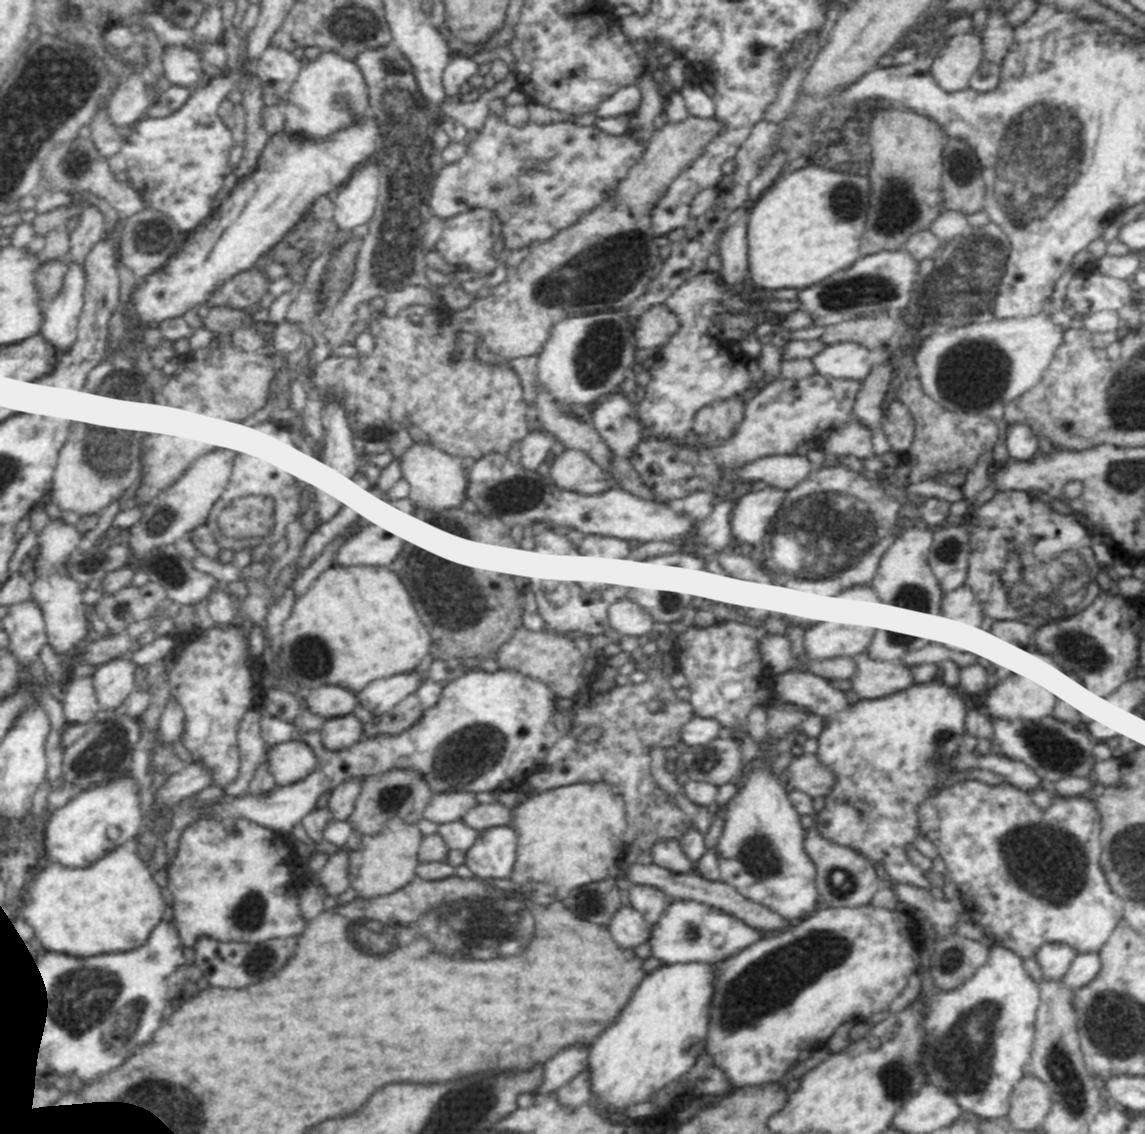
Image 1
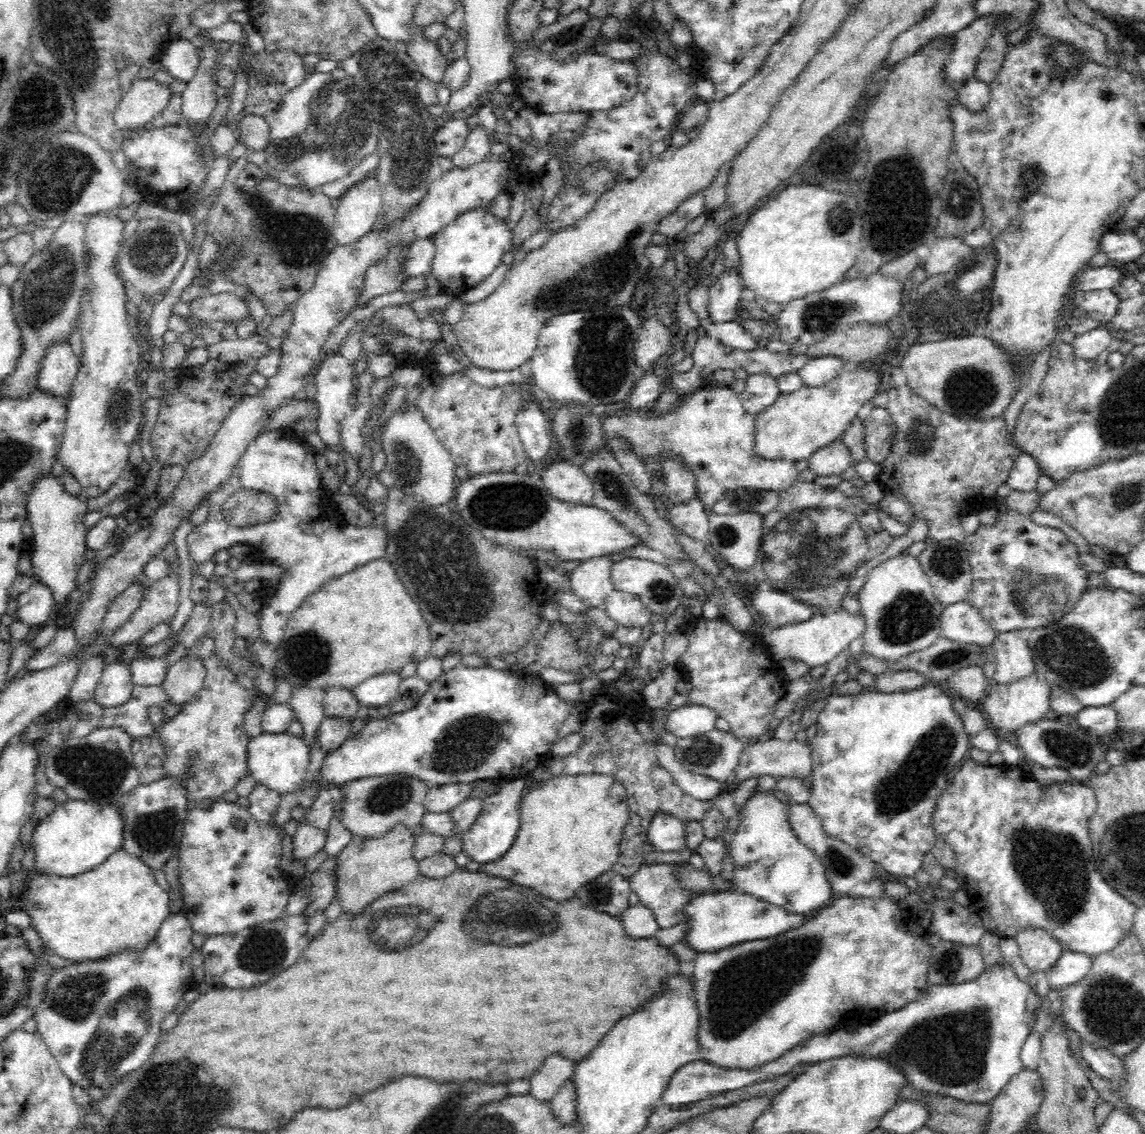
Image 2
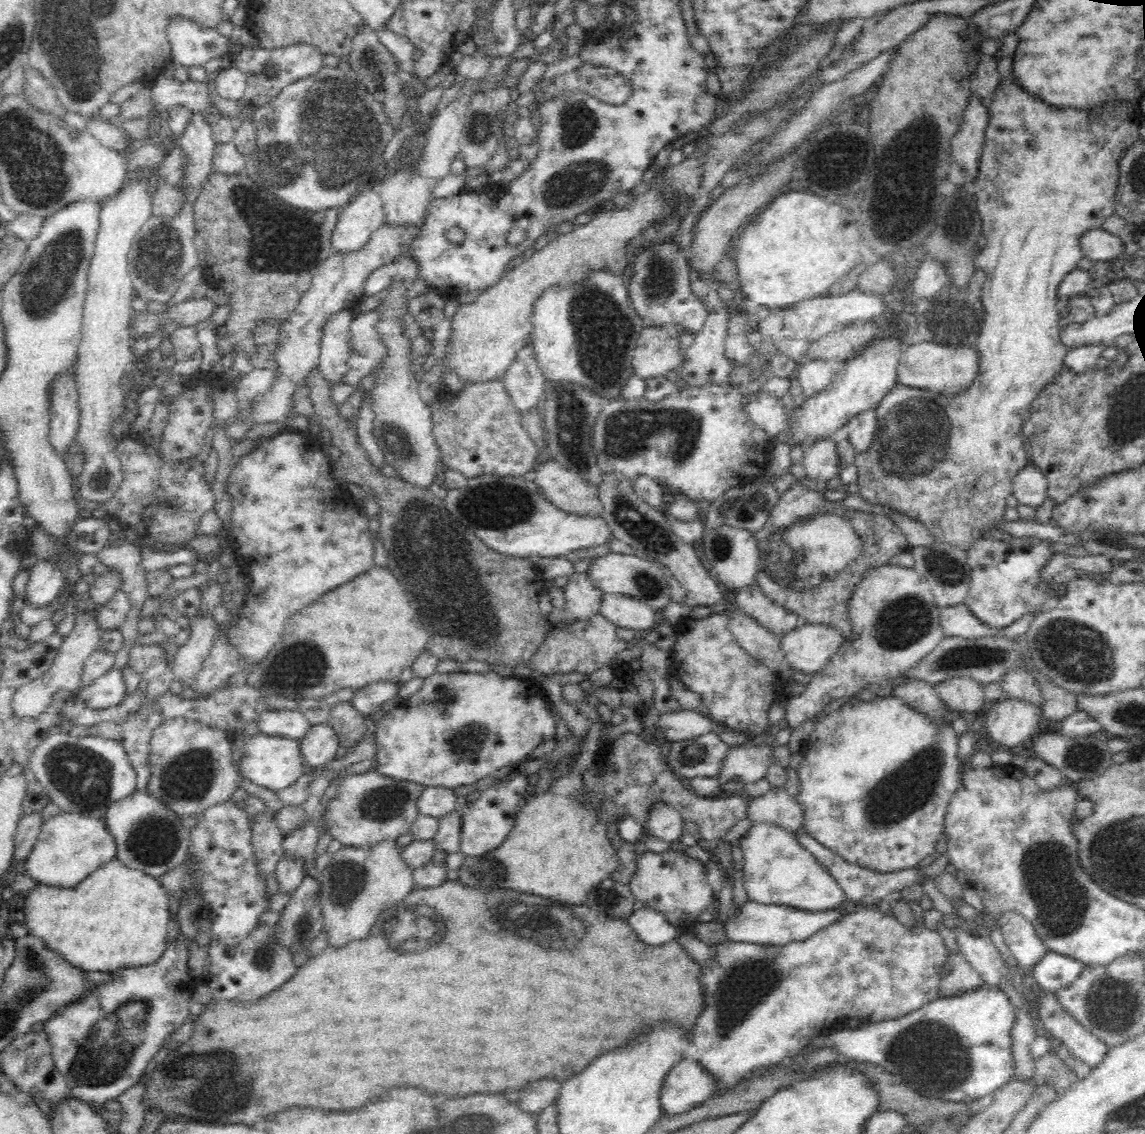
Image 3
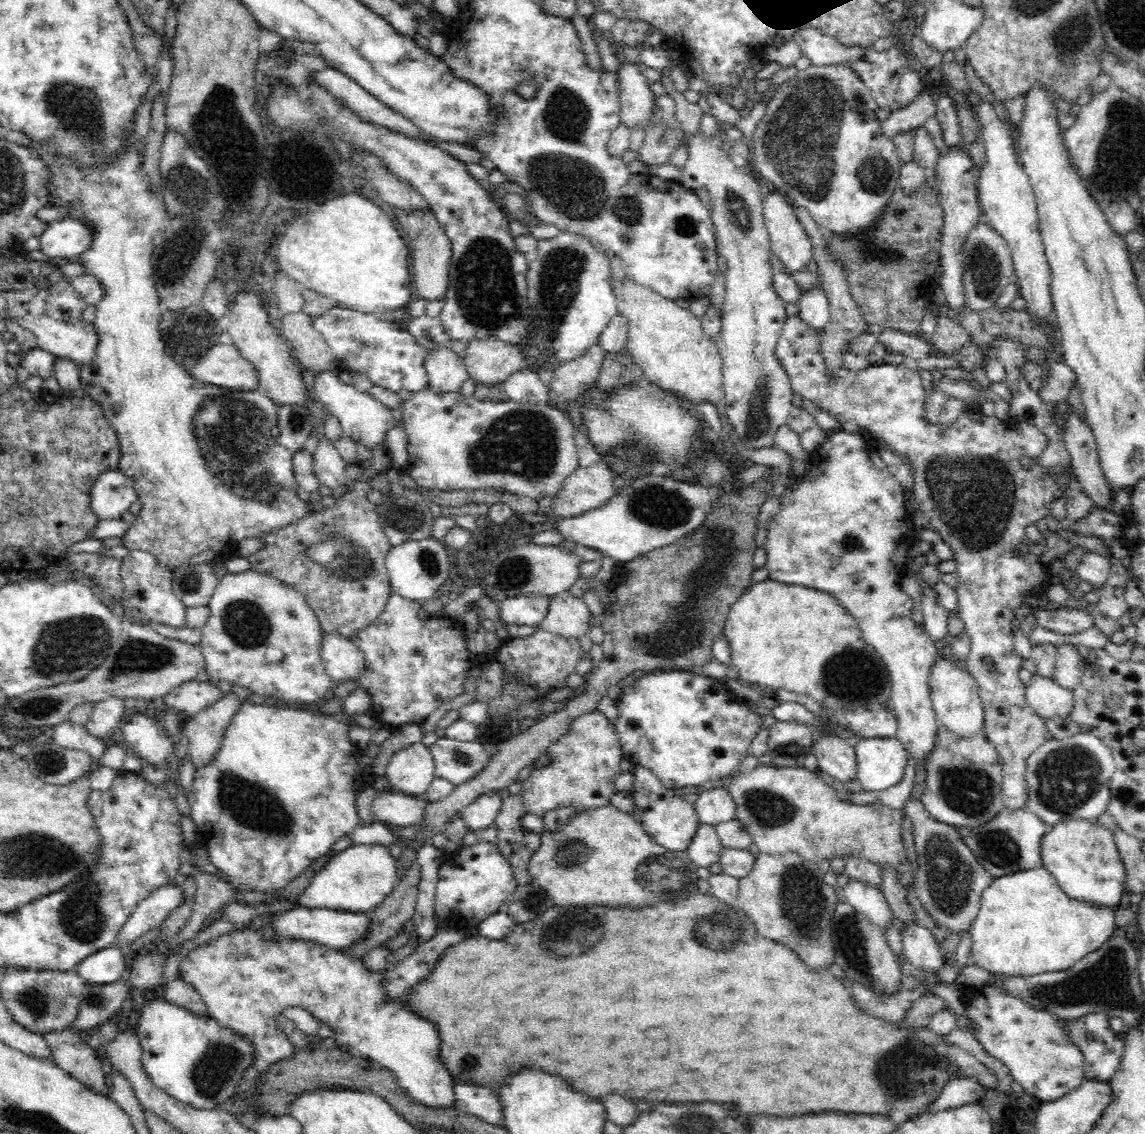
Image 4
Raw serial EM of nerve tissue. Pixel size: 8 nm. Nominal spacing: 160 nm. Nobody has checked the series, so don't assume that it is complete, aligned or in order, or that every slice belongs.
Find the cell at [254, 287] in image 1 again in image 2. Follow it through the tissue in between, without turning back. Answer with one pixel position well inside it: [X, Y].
[226, 308]

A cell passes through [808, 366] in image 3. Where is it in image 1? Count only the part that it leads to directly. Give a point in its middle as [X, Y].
[851, 361]

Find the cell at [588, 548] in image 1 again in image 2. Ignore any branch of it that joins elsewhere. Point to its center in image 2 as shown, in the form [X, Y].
[590, 582]

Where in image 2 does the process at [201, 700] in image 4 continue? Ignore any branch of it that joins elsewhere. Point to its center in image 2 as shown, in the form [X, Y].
[970, 684]

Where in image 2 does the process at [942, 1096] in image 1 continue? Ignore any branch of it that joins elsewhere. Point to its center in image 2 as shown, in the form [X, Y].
[907, 1117]

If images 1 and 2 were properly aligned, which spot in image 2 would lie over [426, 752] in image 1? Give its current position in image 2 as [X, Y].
[429, 740]

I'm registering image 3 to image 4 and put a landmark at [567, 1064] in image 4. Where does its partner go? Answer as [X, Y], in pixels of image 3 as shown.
[577, 1064]

